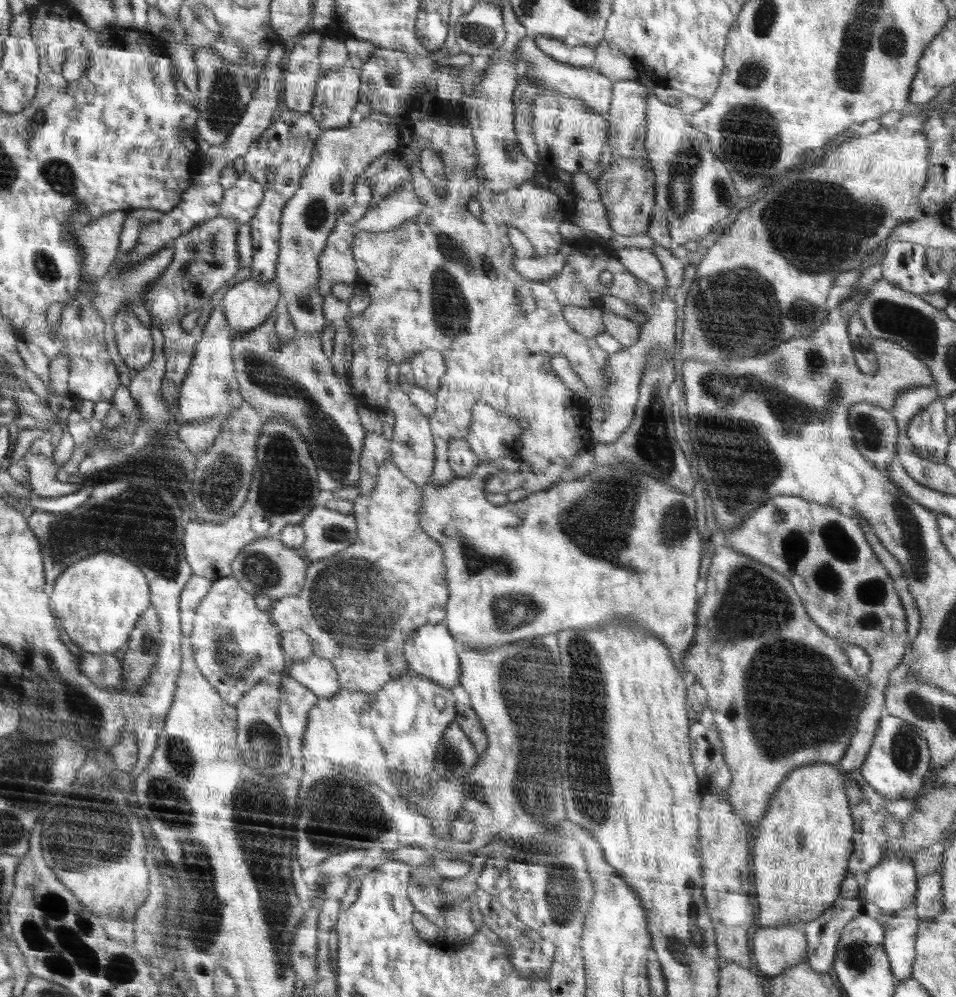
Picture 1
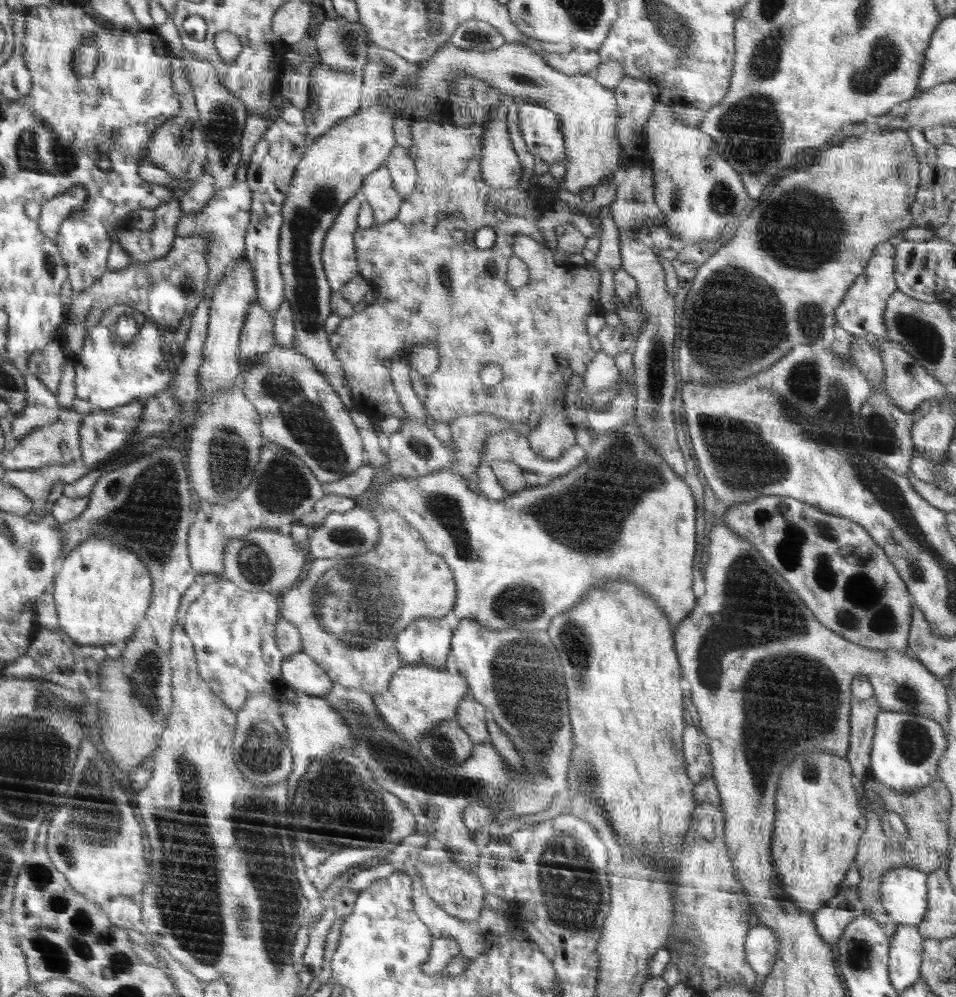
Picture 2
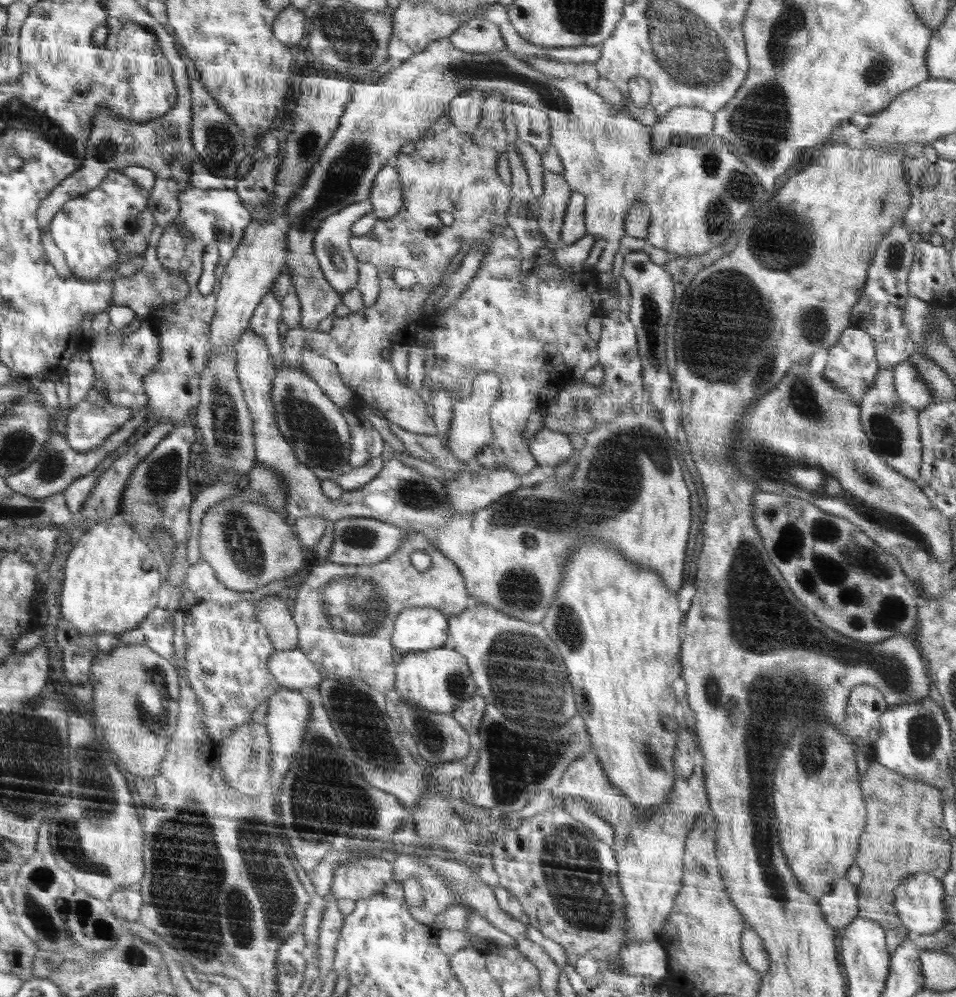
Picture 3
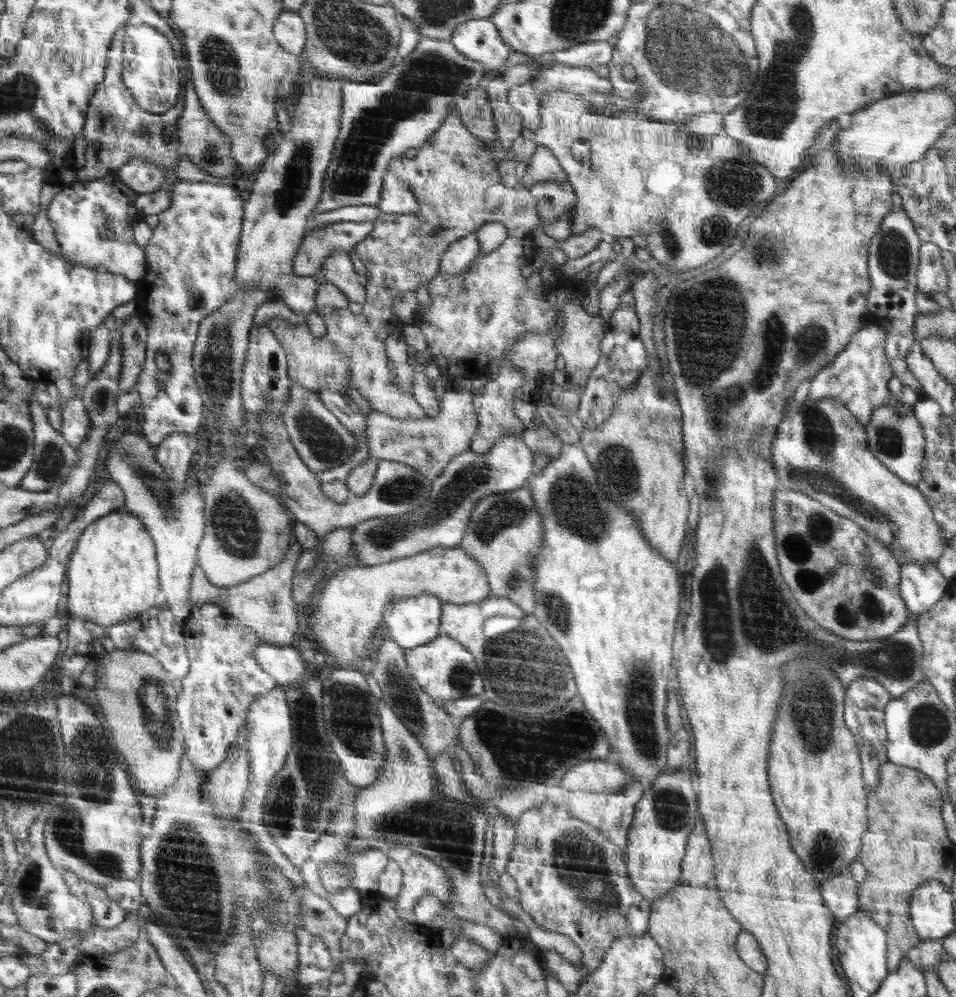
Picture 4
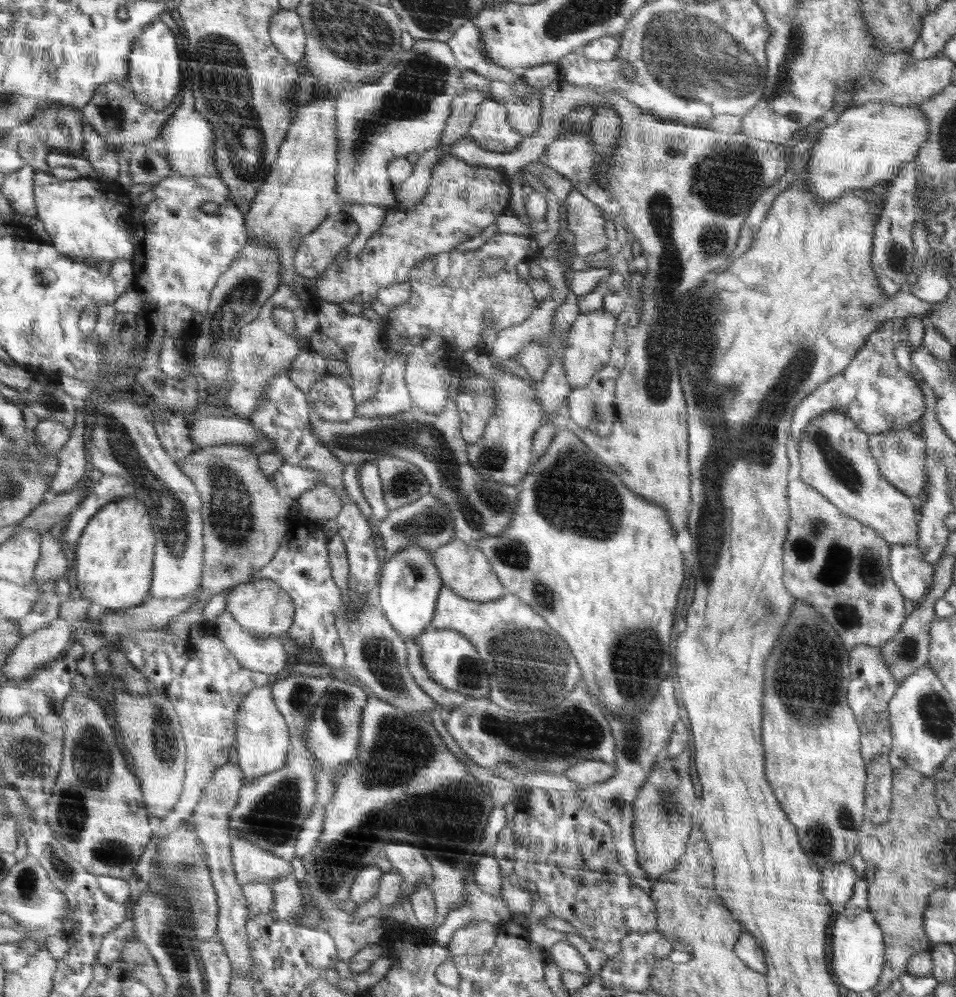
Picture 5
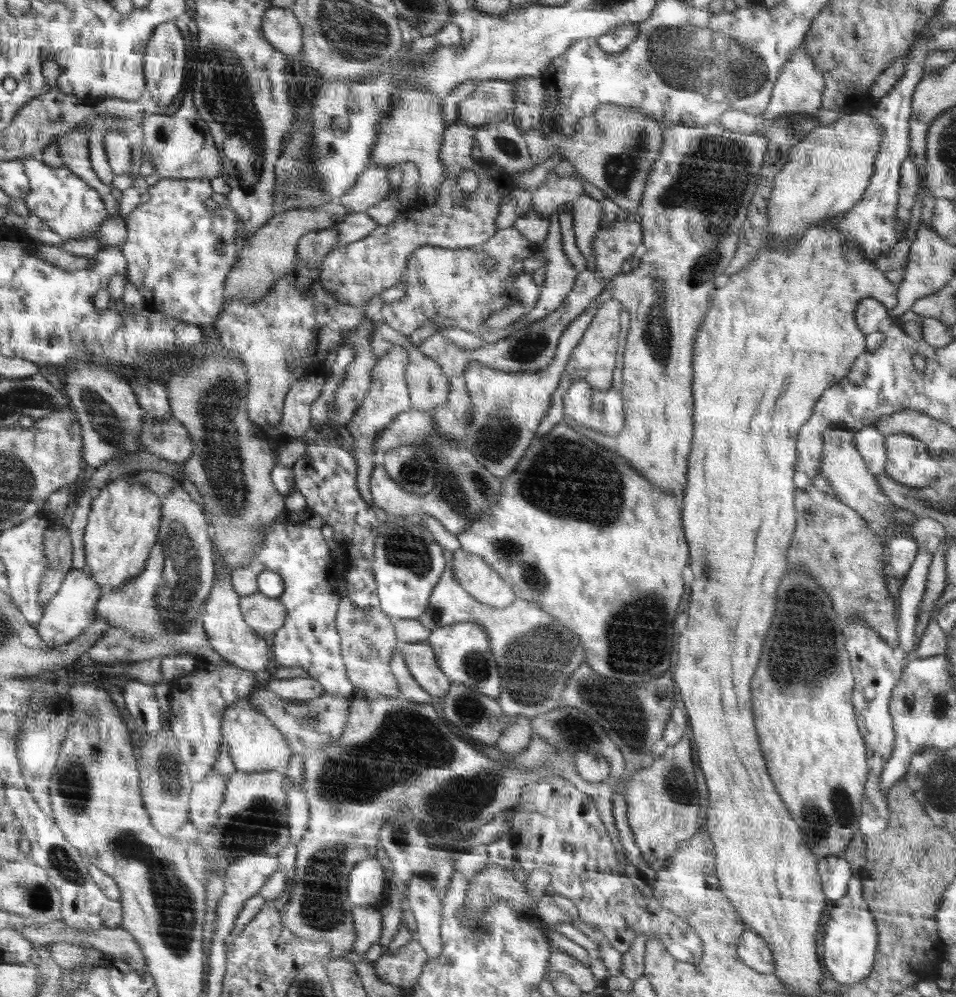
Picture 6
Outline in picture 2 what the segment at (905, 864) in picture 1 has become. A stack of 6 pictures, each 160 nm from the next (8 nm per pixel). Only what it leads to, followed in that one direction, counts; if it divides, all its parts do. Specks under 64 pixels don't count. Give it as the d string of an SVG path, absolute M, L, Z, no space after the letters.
M894 867L881 880L882 907L897 924L922 924L928 910L927 872Z

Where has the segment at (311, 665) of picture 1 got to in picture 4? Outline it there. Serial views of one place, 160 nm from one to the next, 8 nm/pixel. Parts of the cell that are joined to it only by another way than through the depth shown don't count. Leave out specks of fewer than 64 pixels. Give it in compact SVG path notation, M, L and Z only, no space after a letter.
M262 641L255 648L254 656L257 657L258 664L274 677L277 684L287 685L288 682L296 680L300 682L300 678L304 678L306 674L302 655L292 646L274 646Z

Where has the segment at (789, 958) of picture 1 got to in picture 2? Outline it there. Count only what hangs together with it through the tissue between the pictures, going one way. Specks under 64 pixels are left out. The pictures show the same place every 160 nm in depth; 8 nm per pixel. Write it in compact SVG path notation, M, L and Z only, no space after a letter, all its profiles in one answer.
M756 924L755 928L750 930L749 939L746 940L746 956L754 972L760 977L765 978L772 972L777 950L776 936L770 928Z

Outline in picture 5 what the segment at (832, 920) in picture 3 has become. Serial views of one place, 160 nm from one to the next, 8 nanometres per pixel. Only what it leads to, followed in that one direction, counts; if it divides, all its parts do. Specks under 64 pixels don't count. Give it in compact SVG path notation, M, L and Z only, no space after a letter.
M850 859L838 864L827 864L821 871L822 895L828 900L831 910L840 913L852 897L857 881Z

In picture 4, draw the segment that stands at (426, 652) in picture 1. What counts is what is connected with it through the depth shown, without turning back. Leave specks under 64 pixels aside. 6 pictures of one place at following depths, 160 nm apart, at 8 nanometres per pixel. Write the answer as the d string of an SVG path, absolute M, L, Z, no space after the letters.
M433 594L399 598L385 608L389 636L404 650L421 647L438 636L440 599Z

